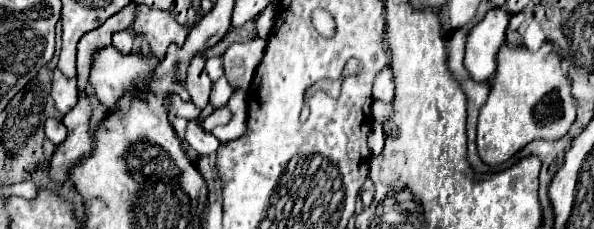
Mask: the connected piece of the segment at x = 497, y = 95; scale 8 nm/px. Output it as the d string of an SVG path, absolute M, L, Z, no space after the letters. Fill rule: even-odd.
M546 41L538 51L528 51L526 47L510 47L502 45L496 55L496 73L490 83L490 95L480 109L478 119L478 153L486 165L500 165L508 161L514 153L524 149L534 139L560 139L568 133L574 117L576 105L570 93L570 81L562 71L562 59L554 51L554 47Z

